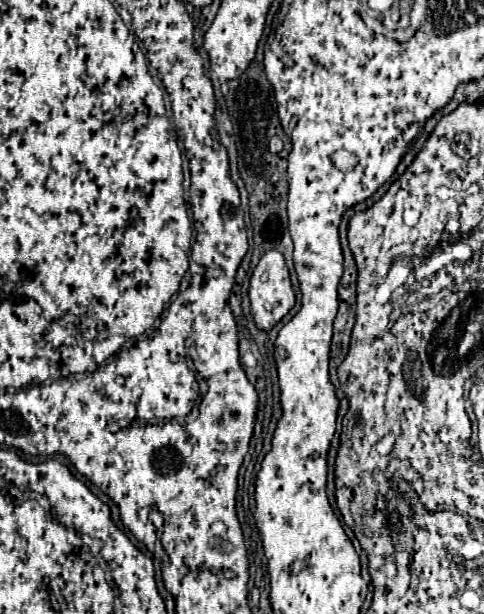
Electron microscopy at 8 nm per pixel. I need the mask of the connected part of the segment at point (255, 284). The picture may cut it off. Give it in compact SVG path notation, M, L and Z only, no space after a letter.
M270 250L266 252L258 266L254 268L254 274L250 278L250 290L248 290L248 298L250 298L250 312L254 316L254 322L260 330L270 330L276 322L280 322L288 310L294 306L296 296L290 284L290 274L284 262L284 256L278 250Z

